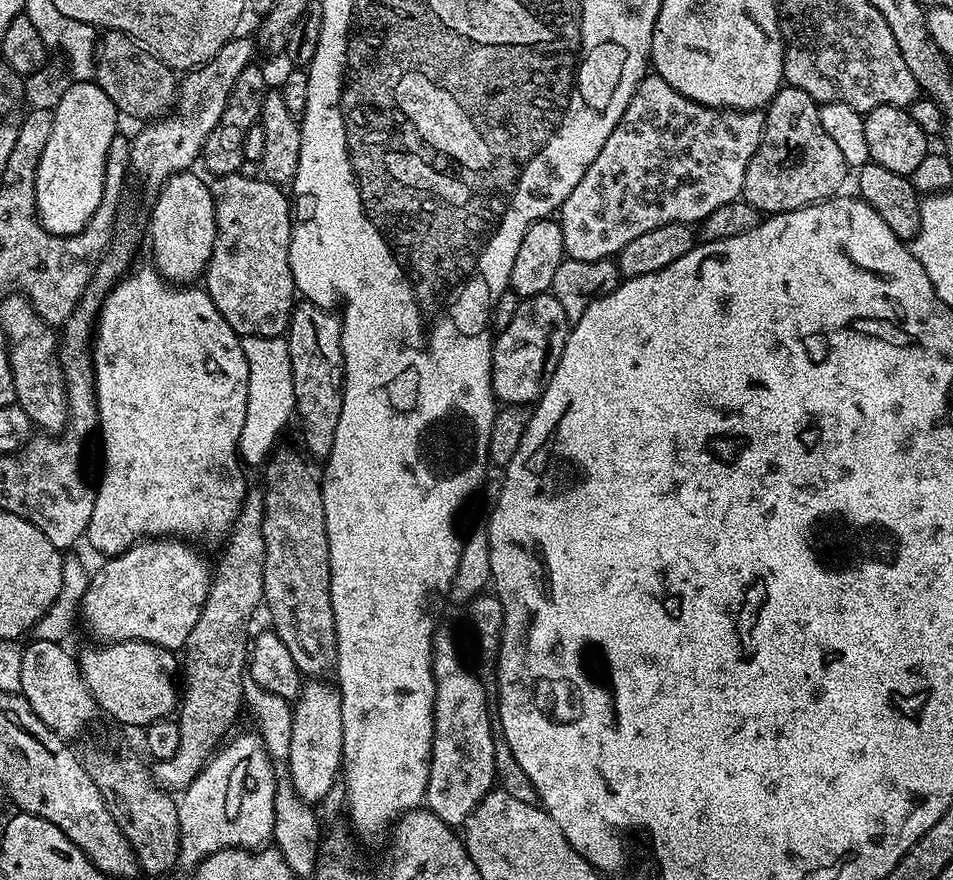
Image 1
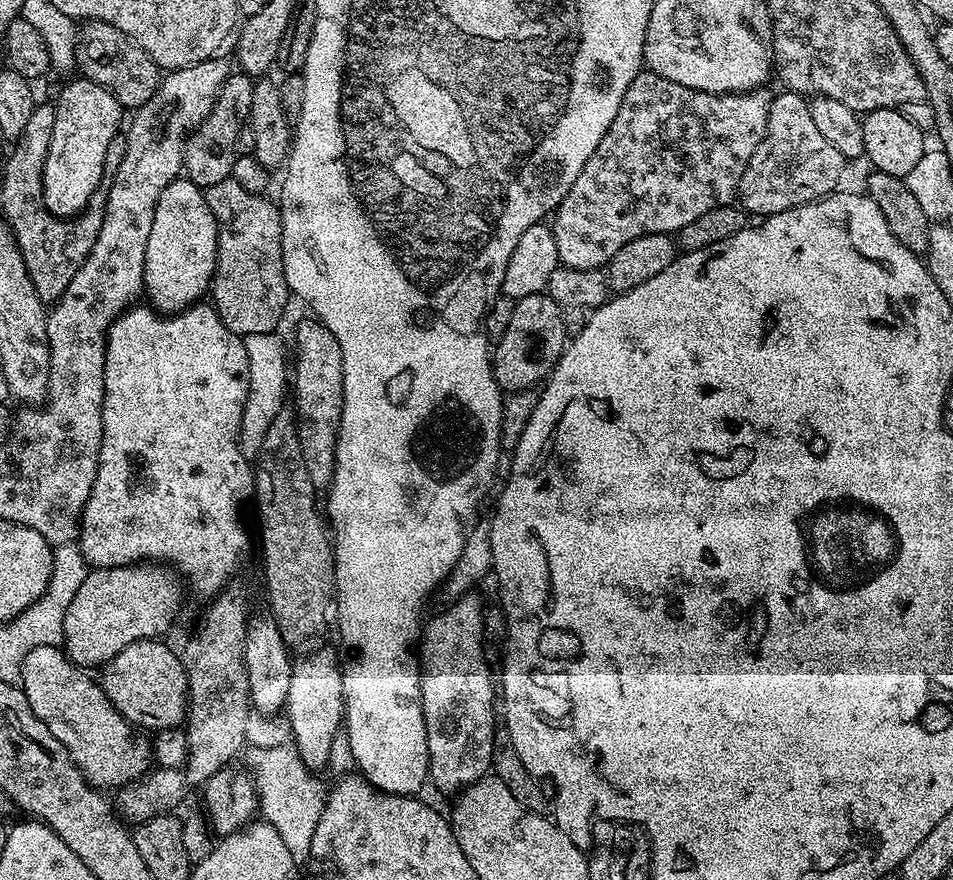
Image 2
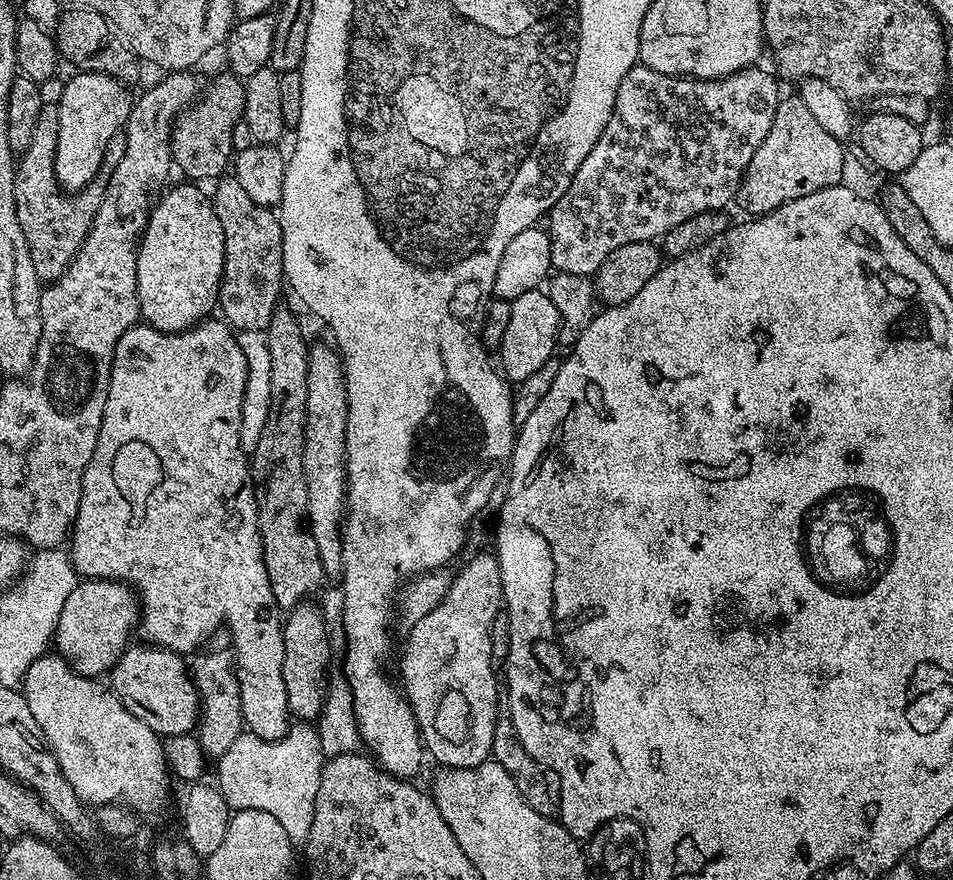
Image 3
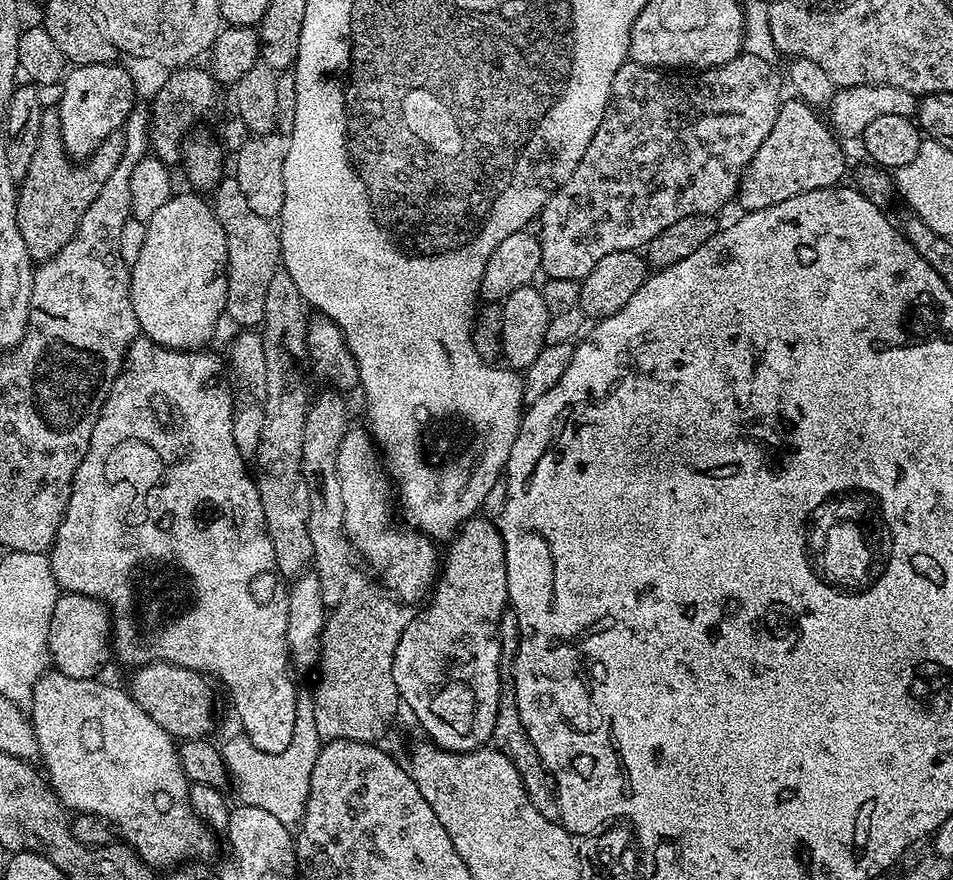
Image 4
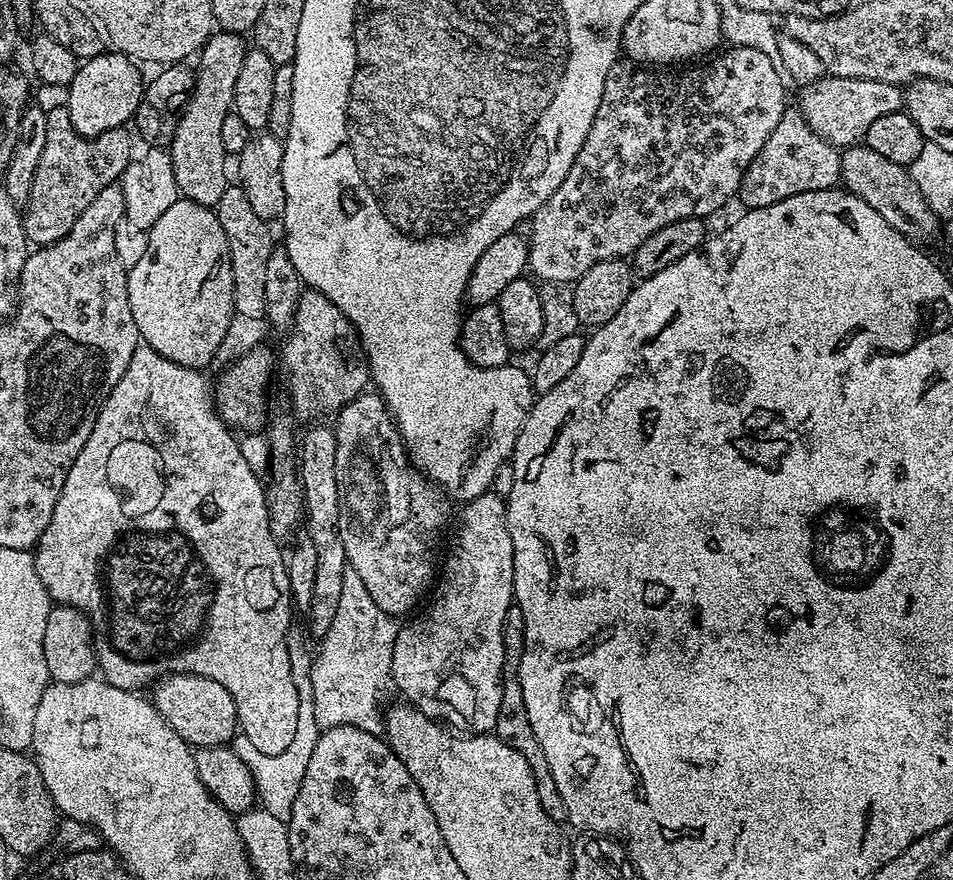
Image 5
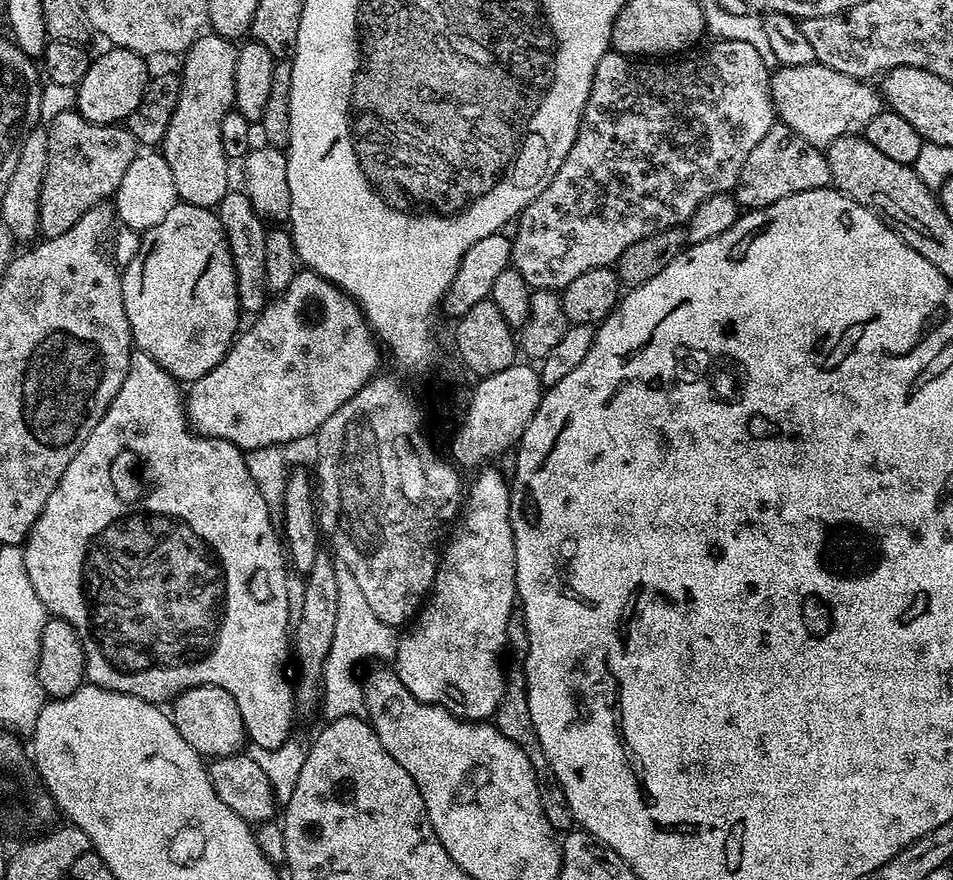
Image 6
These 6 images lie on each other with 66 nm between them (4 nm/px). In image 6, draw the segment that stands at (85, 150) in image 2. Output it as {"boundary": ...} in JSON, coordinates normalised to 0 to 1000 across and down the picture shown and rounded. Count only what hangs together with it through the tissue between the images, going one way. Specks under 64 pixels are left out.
{"boundary":[[[121,52],[112,56],[105,65],[93,72],[86,93],[80,97],[79,126],[100,141],[125,142],[133,138],[135,130],[149,116],[151,105],[155,100],[157,83],[156,69],[143,59]]]}

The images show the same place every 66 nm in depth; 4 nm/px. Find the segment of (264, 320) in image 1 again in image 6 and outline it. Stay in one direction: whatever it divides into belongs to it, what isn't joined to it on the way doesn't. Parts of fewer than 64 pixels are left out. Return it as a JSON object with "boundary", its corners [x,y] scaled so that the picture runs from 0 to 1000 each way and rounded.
{"boundary":[[[240,216],[230,230],[229,244],[246,298],[252,349],[257,356],[272,357],[283,340],[279,320],[279,275],[282,260],[267,234],[262,234],[262,225],[255,216]]]}

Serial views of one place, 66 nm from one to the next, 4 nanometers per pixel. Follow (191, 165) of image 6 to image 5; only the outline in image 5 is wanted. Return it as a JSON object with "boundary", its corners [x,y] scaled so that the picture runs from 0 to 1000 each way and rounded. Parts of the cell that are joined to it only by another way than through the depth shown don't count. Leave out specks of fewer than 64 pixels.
{"boundary":[[[224,35],[208,60],[210,74],[204,77],[201,107],[183,148],[178,165],[183,202],[188,222],[212,234],[222,236],[241,211],[241,186],[233,166],[233,138],[244,126],[243,113],[254,66],[258,58],[257,42],[250,36]]]}

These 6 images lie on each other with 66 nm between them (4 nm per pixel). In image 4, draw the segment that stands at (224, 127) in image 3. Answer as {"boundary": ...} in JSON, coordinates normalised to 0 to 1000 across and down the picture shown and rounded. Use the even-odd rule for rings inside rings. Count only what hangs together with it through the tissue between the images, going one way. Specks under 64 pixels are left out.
{"boundary":[[[194,75],[177,81],[172,97],[164,105],[157,117],[157,168],[175,189],[188,188],[195,156],[201,144],[227,118],[229,97],[221,81],[214,82],[210,75]],[[198,149],[198,150],[197,150]],[[197,150],[197,151],[196,151]],[[194,153],[194,155],[193,155]]]}

